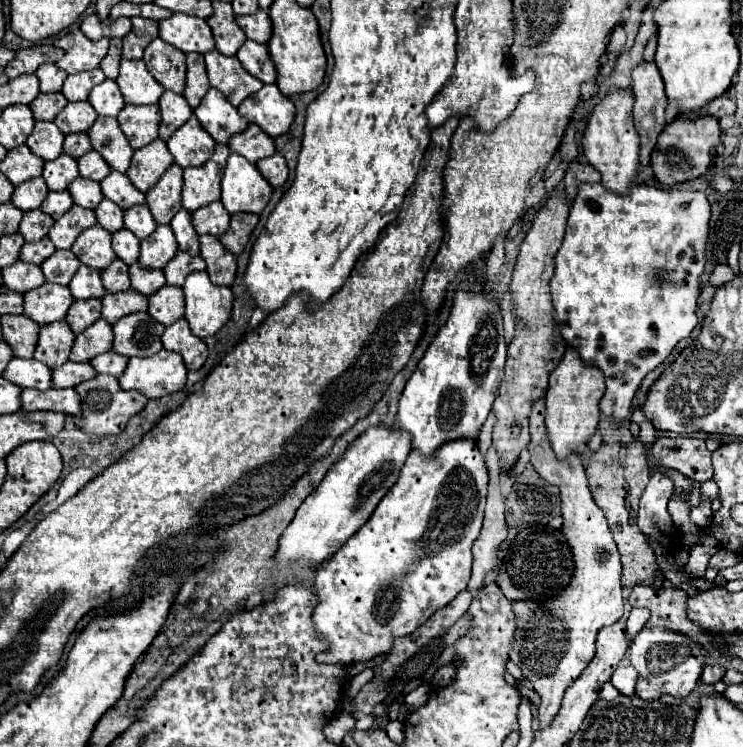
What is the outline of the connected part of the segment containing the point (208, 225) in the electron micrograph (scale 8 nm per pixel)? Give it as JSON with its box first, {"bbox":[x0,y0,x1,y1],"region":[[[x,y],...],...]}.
{"bbox":[191,202,229,238],"region":[[[213,202],[205,208],[191,212],[191,222],[199,236],[211,234],[219,238],[229,228],[229,212],[223,208],[221,202]]]}

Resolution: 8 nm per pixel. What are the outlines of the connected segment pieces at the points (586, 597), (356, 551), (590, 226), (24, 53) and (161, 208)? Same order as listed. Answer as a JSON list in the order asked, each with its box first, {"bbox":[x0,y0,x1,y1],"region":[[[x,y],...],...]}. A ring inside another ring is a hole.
[{"bbox":[511,400,623,728],"region":[[[543,400],[533,404],[529,430],[529,454],[531,464],[547,482],[555,484],[561,490],[561,516],[563,516],[563,534],[573,548],[575,576],[571,586],[561,592],[561,596],[551,598],[545,604],[537,602],[515,602],[517,612],[517,636],[511,650],[511,660],[523,670],[525,678],[531,680],[533,688],[541,696],[539,720],[541,728],[557,714],[561,696],[567,686],[573,684],[581,672],[587,668],[595,656],[595,634],[603,626],[615,624],[623,616],[623,598],[621,598],[621,556],[613,542],[613,534],[607,526],[603,510],[595,504],[591,494],[585,468],[579,456],[569,456],[569,460],[557,460],[543,424],[545,406]]]},{"bbox":[311,440,487,666],"region":[[[469,440],[469,444],[445,444],[433,460],[421,460],[417,452],[411,452],[397,482],[377,504],[367,524],[347,540],[333,560],[319,568],[313,580],[311,590],[317,596],[317,604],[311,620],[317,638],[329,644],[327,650],[315,656],[315,662],[351,666],[387,654],[397,638],[409,636],[465,590],[471,578],[471,546],[481,532],[485,496],[487,468],[475,440]]]},{"bbox":[549,184,711,420],"region":[[[581,184],[579,192],[575,196],[575,202],[569,210],[569,218],[567,218],[567,230],[565,230],[565,238],[561,248],[557,250],[553,262],[553,278],[549,282],[551,288],[551,300],[553,300],[553,310],[555,310],[555,330],[563,336],[563,340],[575,348],[581,356],[581,360],[587,366],[597,366],[599,370],[603,370],[605,374],[605,396],[613,400],[613,418],[615,420],[623,420],[629,414],[629,406],[631,400],[641,384],[641,380],[655,370],[677,346],[679,340],[687,338],[691,334],[691,330],[697,326],[697,296],[699,296],[699,276],[703,274],[703,266],[705,266],[705,242],[707,242],[707,232],[709,232],[709,216],[711,216],[711,208],[709,202],[705,198],[703,192],[691,192],[691,190],[663,190],[663,188],[655,188],[655,186],[645,186],[645,184],[637,184],[631,188],[629,194],[619,196],[613,192],[607,192],[601,184]]]},{"bbox":[5,44,65,78],"region":[[[47,44],[31,46],[17,50],[17,56],[5,66],[5,74],[9,78],[17,78],[21,74],[33,74],[41,64],[45,62],[55,62],[65,54],[63,50]]]},{"bbox":[145,164,183,224],"region":[[[171,164],[159,182],[145,194],[147,206],[157,224],[169,224],[169,220],[181,210],[181,186],[183,168]]]}]

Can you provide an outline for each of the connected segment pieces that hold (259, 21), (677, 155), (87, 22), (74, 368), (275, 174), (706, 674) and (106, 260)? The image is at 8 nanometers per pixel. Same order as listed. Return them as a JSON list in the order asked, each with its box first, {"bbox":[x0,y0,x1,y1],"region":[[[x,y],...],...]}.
[{"bbox":[237,10,271,44],"region":[[[257,10],[255,14],[247,14],[247,16],[237,16],[237,24],[243,28],[247,38],[251,38],[259,44],[269,42],[271,20],[269,20],[269,14],[265,10]]]},{"bbox":[651,116,721,186],"region":[[[711,116],[697,120],[677,118],[675,122],[667,124],[665,130],[659,134],[657,146],[651,154],[651,168],[655,178],[665,186],[673,186],[703,176],[713,162],[713,148],[719,142],[721,142],[721,130],[715,118]]]},{"bbox":[81,14,103,40],"region":[[[97,14],[85,16],[81,22],[81,32],[89,38],[89,40],[101,40],[103,38],[103,30],[101,30],[101,22],[97,18]]]},{"bbox":[53,362,97,388],"region":[[[65,362],[57,368],[53,368],[53,386],[55,388],[69,388],[77,386],[79,382],[85,382],[89,378],[95,378],[97,372],[89,362]]]},{"bbox":[257,152,289,188],"region":[[[277,152],[269,158],[263,158],[257,162],[257,170],[261,172],[261,176],[273,186],[273,188],[279,188],[285,184],[287,176],[289,176],[289,170],[287,170],[287,164],[285,164],[285,158],[281,158]]]},{"bbox":[701,666,725,684],"region":[[[705,666],[703,674],[701,674],[701,682],[703,684],[715,684],[723,678],[723,674],[725,674],[725,670],[721,666]]]},{"bbox":[71,224,117,270],"region":[[[99,224],[91,226],[89,230],[83,230],[71,246],[71,252],[85,266],[93,266],[97,270],[105,270],[117,258],[111,248],[111,234]]]}]

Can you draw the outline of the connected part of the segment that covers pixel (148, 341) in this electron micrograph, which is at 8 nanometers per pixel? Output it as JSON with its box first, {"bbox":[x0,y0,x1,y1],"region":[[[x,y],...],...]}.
{"bbox":[113,312,165,356],"region":[[[137,312],[121,318],[113,324],[115,340],[113,352],[121,356],[149,356],[157,354],[161,346],[161,334],[165,326],[153,320],[147,312]]]}

